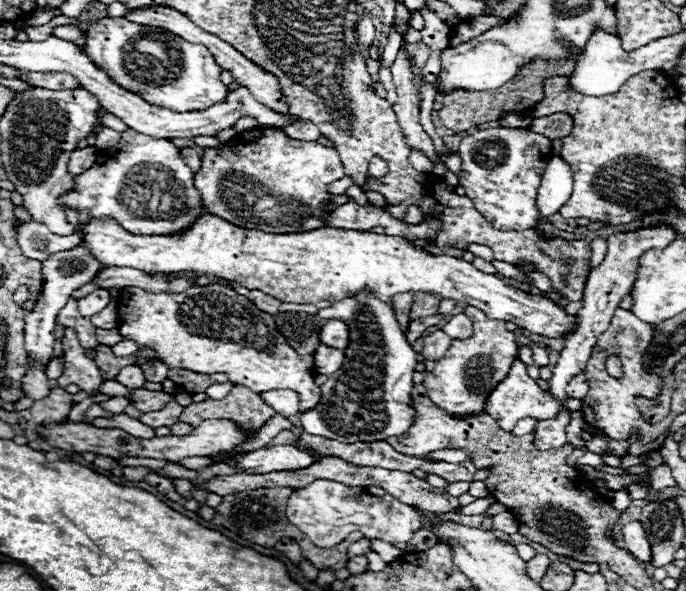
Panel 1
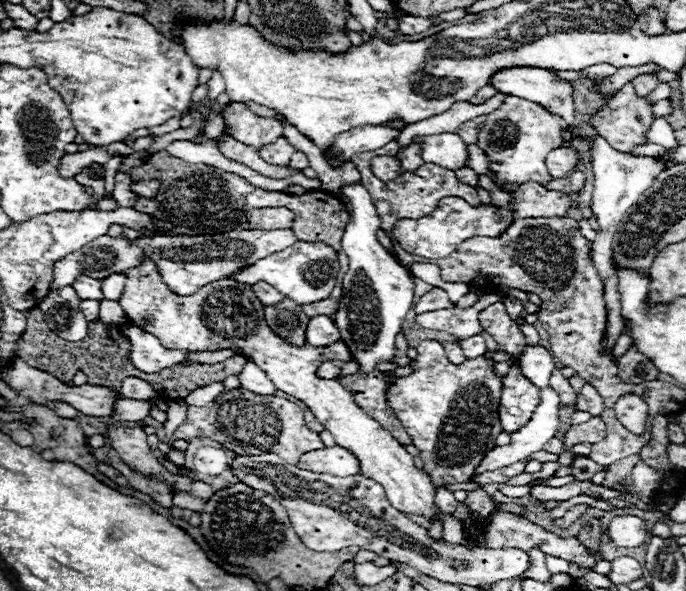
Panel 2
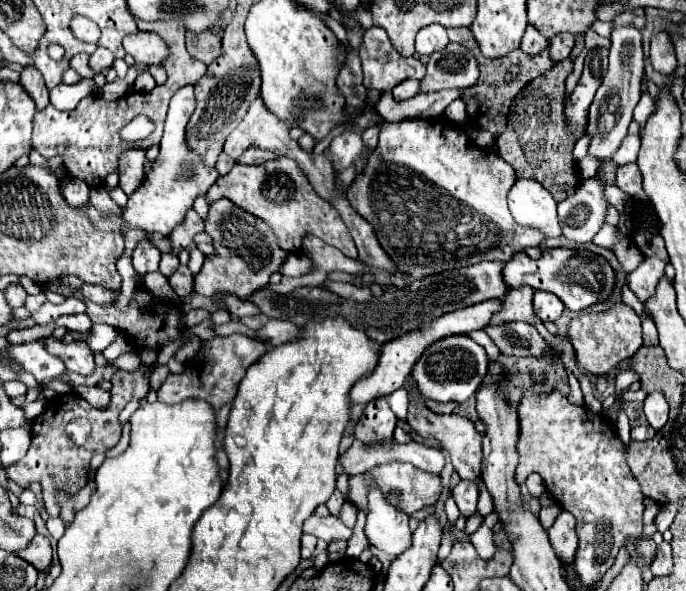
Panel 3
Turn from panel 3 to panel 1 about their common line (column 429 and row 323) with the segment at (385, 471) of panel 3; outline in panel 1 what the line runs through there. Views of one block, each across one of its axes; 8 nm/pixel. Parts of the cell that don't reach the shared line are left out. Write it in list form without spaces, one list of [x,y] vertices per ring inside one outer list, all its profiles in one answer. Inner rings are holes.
[[[468,306],[464,310],[472,318],[474,334],[468,340],[452,340],[450,350],[436,362],[434,372],[428,372],[424,386],[430,400],[448,414],[466,416],[472,412],[484,412],[484,402],[496,384],[508,374],[512,362],[518,358],[518,346],[514,332],[506,330],[504,320],[490,320],[484,312]]]

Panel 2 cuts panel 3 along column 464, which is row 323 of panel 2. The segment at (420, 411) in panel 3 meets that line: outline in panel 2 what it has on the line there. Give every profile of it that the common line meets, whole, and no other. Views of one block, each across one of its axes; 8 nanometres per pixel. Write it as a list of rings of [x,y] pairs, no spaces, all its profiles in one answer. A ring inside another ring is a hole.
[[[489,293],[479,298],[478,302],[466,310],[458,308],[442,308],[442,310],[432,310],[416,316],[416,322],[422,328],[432,328],[432,330],[442,330],[458,338],[462,342],[464,338],[470,338],[474,334],[482,332],[482,326],[478,322],[478,314],[489,305],[502,301],[502,297],[496,293]]]

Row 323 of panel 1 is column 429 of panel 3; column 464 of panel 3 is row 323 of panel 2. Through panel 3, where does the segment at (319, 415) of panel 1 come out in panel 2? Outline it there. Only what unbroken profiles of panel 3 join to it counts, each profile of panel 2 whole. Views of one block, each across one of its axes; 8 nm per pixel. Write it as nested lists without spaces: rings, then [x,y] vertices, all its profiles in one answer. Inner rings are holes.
[[[360,182],[348,184],[342,188],[340,198],[350,216],[342,234],[342,250],[350,258],[350,268],[342,280],[344,298],[340,298],[340,310],[334,322],[340,326],[342,340],[348,342],[360,370],[368,374],[378,362],[390,362],[394,358],[394,338],[412,306],[414,278],[378,242],[376,232],[380,228],[380,218],[368,190]]]

